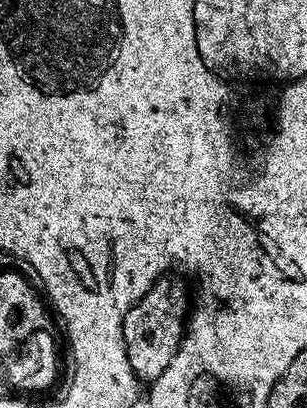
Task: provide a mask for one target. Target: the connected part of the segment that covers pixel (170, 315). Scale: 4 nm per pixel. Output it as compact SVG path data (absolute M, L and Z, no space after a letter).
M171 277L156 280L149 292L145 292L145 296L141 296L141 300L123 314L123 343L127 359L136 378L147 384L154 382L161 372L165 372L165 368L169 368L183 343L185 327L189 322L188 287L186 290L181 279Z

